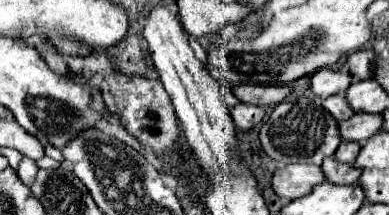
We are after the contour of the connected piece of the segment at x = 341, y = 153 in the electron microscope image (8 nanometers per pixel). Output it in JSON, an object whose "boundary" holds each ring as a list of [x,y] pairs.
{"boundary":[[[342,141],[340,147],[336,149],[334,157],[336,157],[336,161],[340,161],[340,163],[354,163],[354,159],[358,157],[358,151],[360,151],[360,145],[358,145],[358,143]]]}

